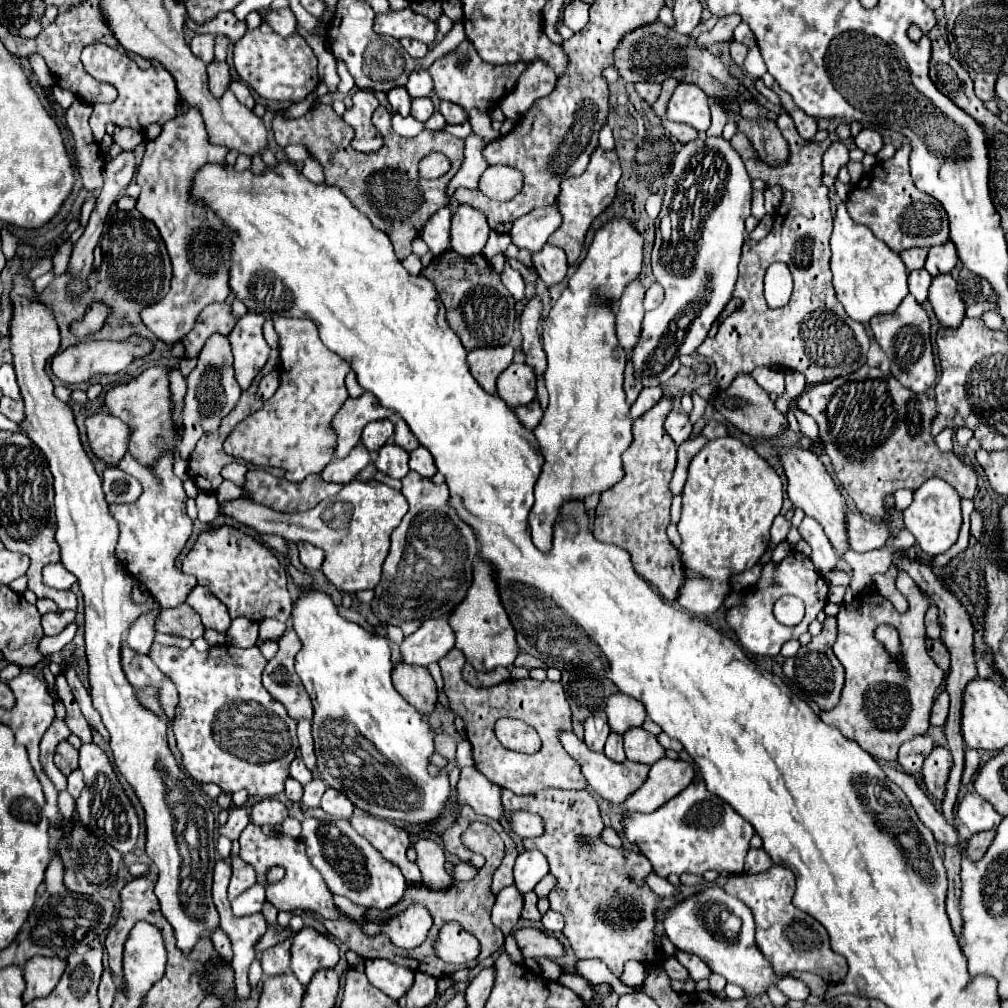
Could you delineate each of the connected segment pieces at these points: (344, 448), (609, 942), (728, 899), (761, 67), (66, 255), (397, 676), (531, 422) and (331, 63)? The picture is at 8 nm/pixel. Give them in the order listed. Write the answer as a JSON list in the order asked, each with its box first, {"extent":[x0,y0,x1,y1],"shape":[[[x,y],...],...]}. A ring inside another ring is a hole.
[{"extent":[332,392,394,458],"shape":[[[364,392],[358,398],[348,398],[332,418],[332,430],[336,434],[336,458],[346,458],[350,450],[360,442],[362,430],[368,422],[390,418],[394,412],[380,406],[372,392]]]},{"extent":[502,790,658,976],"shape":[[[542,790],[528,796],[516,796],[514,792],[502,794],[502,804],[508,812],[512,810],[528,810],[542,816],[546,832],[540,838],[528,838],[524,840],[526,850],[540,850],[548,864],[550,874],[558,878],[556,890],[548,896],[552,910],[558,910],[566,918],[564,936],[570,940],[572,950],[578,958],[598,958],[602,960],[614,976],[622,974],[622,968],[628,960],[638,962],[656,962],[656,946],[654,946],[654,910],[658,906],[658,896],[648,888],[646,876],[652,872],[652,864],[648,858],[640,852],[628,852],[610,848],[600,840],[600,834],[604,830],[604,822],[600,818],[600,810],[596,800],[590,792],[564,792],[564,790]],[[580,838],[586,838],[588,842],[582,844]]]},{"extent":[662,886,810,1000],"shape":[[[704,886],[698,894],[692,894],[690,898],[684,898],[682,902],[678,902],[674,908],[670,908],[662,920],[668,938],[672,940],[672,944],[684,952],[696,954],[700,956],[712,972],[722,974],[728,982],[740,986],[748,998],[752,996],[762,996],[768,992],[770,986],[776,986],[780,992],[784,992],[790,1000],[806,1000],[810,996],[808,986],[802,980],[796,980],[794,976],[786,974],[776,974],[772,970],[772,966],[768,964],[768,960],[764,960],[764,954],[760,952],[760,948],[756,946],[754,940],[754,932],[756,932],[756,922],[752,920],[752,910],[736,900],[734,896],[728,896],[724,892],[724,888],[720,886]],[[728,910],[730,914],[738,916],[742,920],[742,928],[736,936],[736,940],[728,940],[718,924],[718,916]]]},{"extent":[743,45,767,78],"shape":[[[757,45],[748,47],[748,53],[743,64],[743,69],[747,74],[760,78],[766,72],[767,68]]]},{"extent":[52,242,73,276],"shape":[[[66,242],[66,244],[62,244],[60,248],[58,248],[58,252],[56,252],[56,256],[52,258],[52,262],[54,262],[54,268],[52,268],[52,272],[54,272],[54,276],[60,276],[64,270],[66,270],[66,266],[68,266],[68,260],[70,260],[70,252],[72,252],[73,244],[70,242]]]},{"extent":[392,662,438,714],"shape":[[[400,662],[394,666],[392,682],[396,690],[402,694],[402,698],[412,704],[420,714],[430,714],[436,708],[438,690],[434,684],[434,678],[430,676],[428,668],[410,666]]]},{"extent":[514,400,544,430],"shape":[[[534,400],[534,402],[528,404],[528,406],[520,406],[514,411],[520,422],[522,422],[526,428],[530,428],[530,430],[534,430],[534,428],[540,424],[540,420],[542,420],[544,414],[538,400]]]},{"extent":[298,26,340,92],"shape":[[[298,26],[298,34],[310,44],[310,48],[314,50],[314,54],[318,58],[318,74],[320,74],[320,80],[328,84],[330,92],[336,92],[336,86],[340,82],[340,76],[336,72],[336,60],[334,60],[332,52],[328,50],[328,46],[322,44],[322,40],[310,36],[302,26]]]}]

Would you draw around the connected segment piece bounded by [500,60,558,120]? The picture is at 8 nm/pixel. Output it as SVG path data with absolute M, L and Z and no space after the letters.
M544 60L528 62L526 70L518 78L516 88L500 102L506 118L518 120L534 104L536 98L546 96L556 86L556 80L556 72L552 72L552 68L544 64Z

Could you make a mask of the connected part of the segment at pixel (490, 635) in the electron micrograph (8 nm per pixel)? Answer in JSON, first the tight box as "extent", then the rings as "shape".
{"extent":[450,560,520,672],"shape":[[[476,560],[474,564],[472,586],[466,598],[454,608],[450,616],[450,626],[456,632],[456,648],[464,652],[466,662],[470,662],[478,672],[488,672],[488,670],[494,670],[496,666],[510,668],[516,656],[520,654],[520,648],[516,644],[516,632],[500,602],[492,568],[482,560]]]}

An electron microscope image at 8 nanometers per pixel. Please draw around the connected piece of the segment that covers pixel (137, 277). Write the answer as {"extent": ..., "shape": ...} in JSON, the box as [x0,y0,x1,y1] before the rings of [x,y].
{"extent":[38,210,172,348],"shape":[[[118,210],[114,216],[108,218],[104,226],[102,256],[104,260],[102,260],[100,270],[94,270],[90,276],[88,292],[80,296],[70,296],[70,292],[66,290],[66,284],[70,282],[70,278],[62,274],[60,278],[54,278],[48,284],[48,288],[38,296],[38,300],[52,310],[58,322],[62,348],[68,348],[70,344],[76,342],[76,338],[70,334],[70,324],[74,320],[82,320],[92,302],[104,302],[112,310],[102,330],[96,334],[96,338],[122,340],[122,338],[128,338],[128,334],[132,332],[152,338],[152,332],[148,332],[140,320],[140,310],[164,298],[168,294],[170,278],[172,278],[172,264],[170,264],[170,258],[168,258],[168,252],[166,252],[164,240],[160,238],[158,228],[150,220],[140,216],[138,210],[130,210],[130,212]]]}

